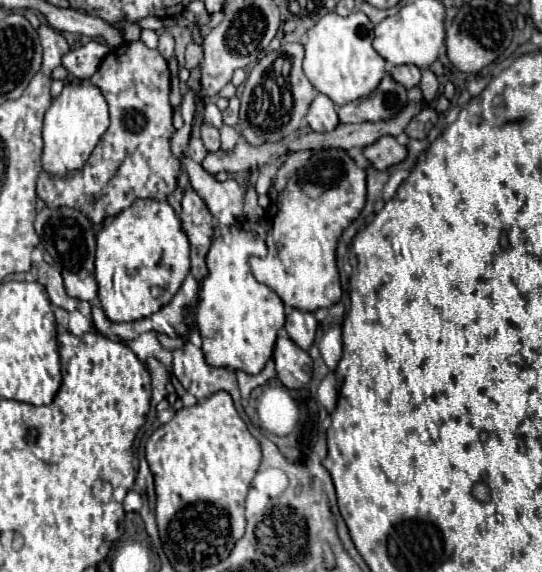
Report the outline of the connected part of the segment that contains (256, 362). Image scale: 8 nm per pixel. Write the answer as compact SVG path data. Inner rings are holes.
M227 230L213 240L205 258L209 272L201 282L195 312L207 364L259 374L271 358L277 332L285 324L283 302L269 286L255 280L249 266L251 256L265 254L265 240L255 232Z

